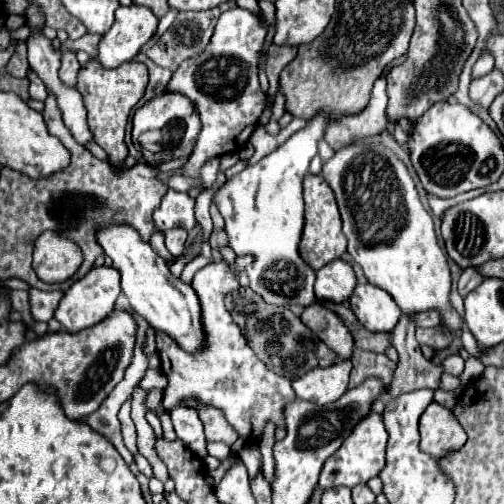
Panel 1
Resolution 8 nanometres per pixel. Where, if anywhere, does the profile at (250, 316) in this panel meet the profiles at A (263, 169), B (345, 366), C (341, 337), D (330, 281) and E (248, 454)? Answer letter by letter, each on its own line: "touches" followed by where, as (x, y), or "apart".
A: touches (264, 299)
B: touches (312, 369)
C: touches (318, 337)
D: apart
E: apart

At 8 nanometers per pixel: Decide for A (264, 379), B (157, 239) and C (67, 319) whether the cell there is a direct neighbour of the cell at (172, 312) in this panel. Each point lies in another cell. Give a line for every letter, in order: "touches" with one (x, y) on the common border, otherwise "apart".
A: touches (200, 320)
B: touches (158, 253)
C: touches (120, 277)

